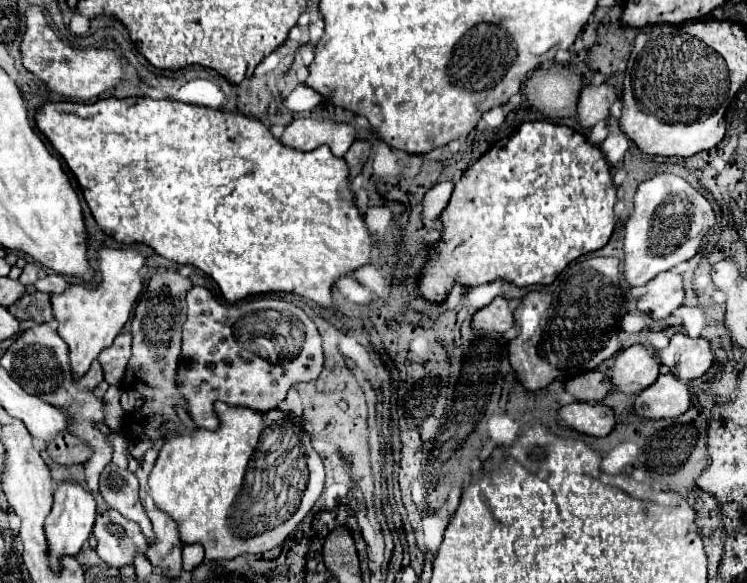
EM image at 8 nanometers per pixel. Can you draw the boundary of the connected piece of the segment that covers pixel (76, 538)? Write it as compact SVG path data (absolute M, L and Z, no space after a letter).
M77 481L59 483L53 497L55 497L53 509L47 517L47 543L49 543L49 549L51 549L51 563L57 567L59 557L79 553L81 545L89 539L93 525L95 525L97 503L95 503L93 495L85 487L81 487Z

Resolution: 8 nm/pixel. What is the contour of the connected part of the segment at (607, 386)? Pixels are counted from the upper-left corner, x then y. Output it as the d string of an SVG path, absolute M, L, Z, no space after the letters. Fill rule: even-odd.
M589 371L583 373L579 377L573 377L565 383L565 389L575 395L579 401L603 401L611 391L613 391L613 383L609 379L607 373L601 371Z

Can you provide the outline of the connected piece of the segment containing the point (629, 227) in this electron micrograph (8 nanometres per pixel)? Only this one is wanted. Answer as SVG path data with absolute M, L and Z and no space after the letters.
M659 173L639 185L635 193L635 209L625 225L625 263L623 275L631 287L647 285L653 277L695 257L703 237L715 225L711 203L679 175Z

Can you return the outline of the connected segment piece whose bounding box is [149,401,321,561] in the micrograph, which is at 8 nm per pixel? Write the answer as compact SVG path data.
M219 401L215 403L215 411L219 417L217 431L197 429L193 433L173 435L163 443L157 463L149 475L149 495L155 505L179 525L183 543L201 543L205 547L207 561L223 561L243 553L275 549L291 531L297 529L319 499L319 481L307 481L303 501L299 501L299 509L295 509L287 521L279 521L279 525L275 525L275 529L267 529L267 533L239 537L239 533L231 529L231 521L227 521L227 517L231 517L231 505L235 505L235 497L239 497L239 489L243 489L243 473L247 473L247 461L251 453L255 453L255 445L259 445L263 429L267 429L267 425L283 425L283 411L275 413L275 409L271 409L267 413L259 413L249 407L231 407Z

